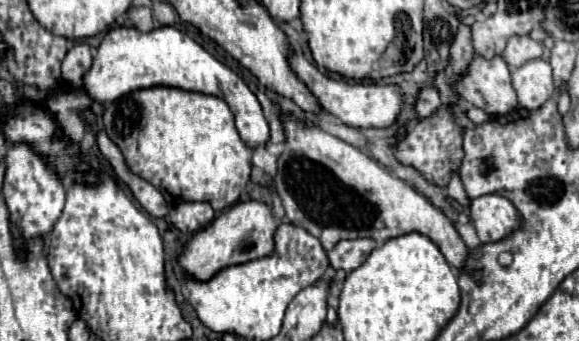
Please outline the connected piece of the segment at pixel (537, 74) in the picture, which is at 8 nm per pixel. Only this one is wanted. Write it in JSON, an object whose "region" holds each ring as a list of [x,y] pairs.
{"region":[[[529,60],[525,66],[513,70],[513,88],[519,98],[519,106],[525,110],[537,110],[553,96],[551,66],[545,60]]]}

